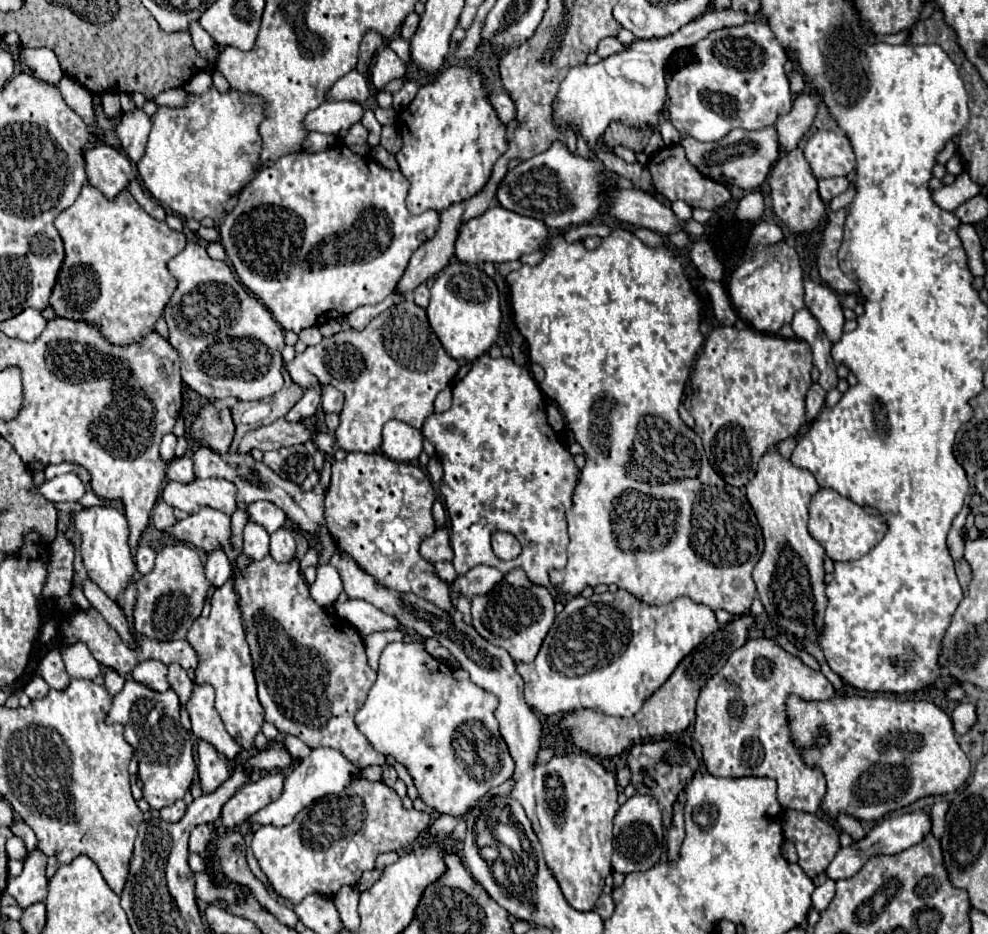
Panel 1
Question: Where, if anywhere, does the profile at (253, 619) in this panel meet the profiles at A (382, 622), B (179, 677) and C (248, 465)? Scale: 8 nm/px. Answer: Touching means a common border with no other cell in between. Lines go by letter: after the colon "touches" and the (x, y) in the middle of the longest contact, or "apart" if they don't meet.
A: touches (350, 623)
B: apart
C: touches (305, 534)

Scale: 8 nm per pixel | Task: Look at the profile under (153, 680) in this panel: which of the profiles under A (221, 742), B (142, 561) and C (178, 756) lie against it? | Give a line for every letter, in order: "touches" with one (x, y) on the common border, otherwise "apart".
A: apart
B: apart
C: touches (148, 687)

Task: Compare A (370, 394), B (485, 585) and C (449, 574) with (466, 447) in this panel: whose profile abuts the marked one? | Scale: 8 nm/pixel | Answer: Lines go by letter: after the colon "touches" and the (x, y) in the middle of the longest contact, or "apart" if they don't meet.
A: touches (425, 419)
B: touches (486, 565)
C: touches (454, 568)

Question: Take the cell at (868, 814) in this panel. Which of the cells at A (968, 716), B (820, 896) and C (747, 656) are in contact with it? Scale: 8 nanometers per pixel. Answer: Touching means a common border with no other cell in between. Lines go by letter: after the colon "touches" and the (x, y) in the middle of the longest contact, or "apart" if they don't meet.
A: touches (953, 727)
B: apart
C: touches (801, 749)

